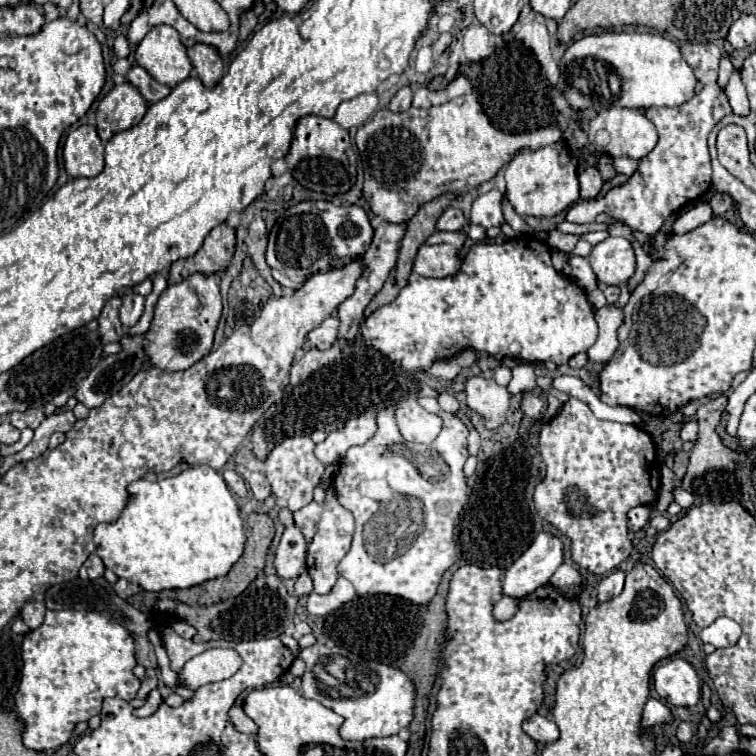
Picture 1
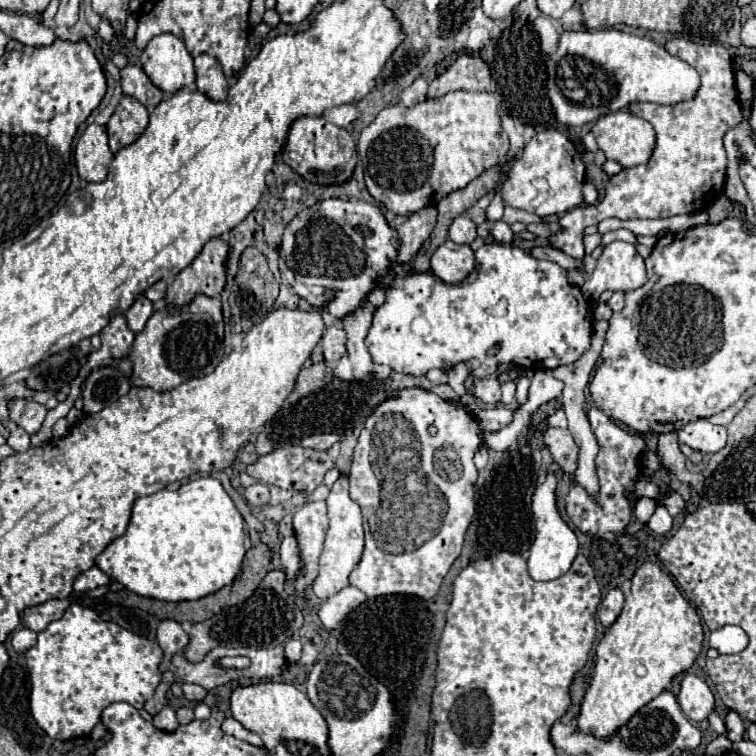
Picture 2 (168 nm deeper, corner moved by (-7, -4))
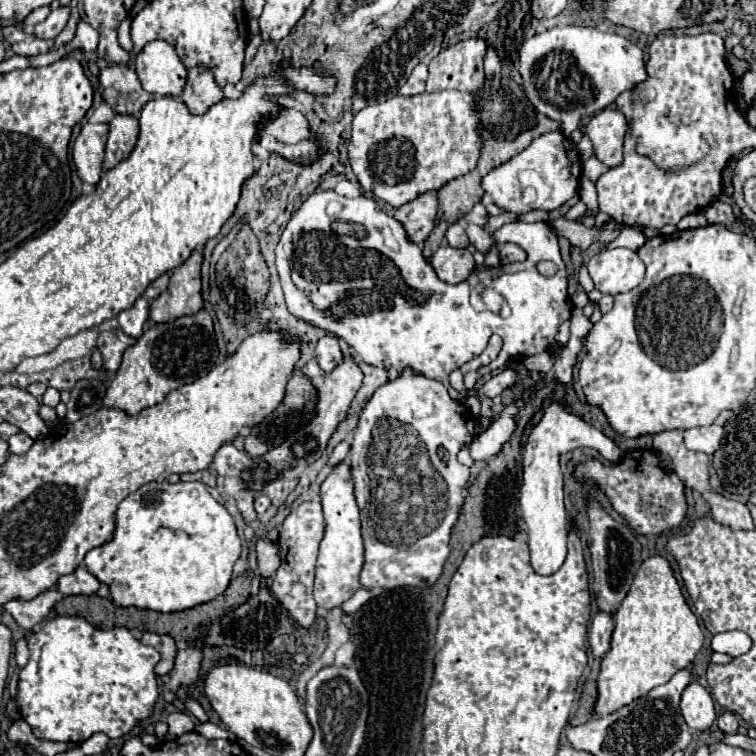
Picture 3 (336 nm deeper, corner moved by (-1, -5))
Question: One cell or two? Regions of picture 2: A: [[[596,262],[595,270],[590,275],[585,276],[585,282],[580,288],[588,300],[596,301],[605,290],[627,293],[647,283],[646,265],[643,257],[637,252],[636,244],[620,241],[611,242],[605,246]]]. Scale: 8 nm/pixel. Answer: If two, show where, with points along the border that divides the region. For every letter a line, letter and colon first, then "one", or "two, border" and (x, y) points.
A: one

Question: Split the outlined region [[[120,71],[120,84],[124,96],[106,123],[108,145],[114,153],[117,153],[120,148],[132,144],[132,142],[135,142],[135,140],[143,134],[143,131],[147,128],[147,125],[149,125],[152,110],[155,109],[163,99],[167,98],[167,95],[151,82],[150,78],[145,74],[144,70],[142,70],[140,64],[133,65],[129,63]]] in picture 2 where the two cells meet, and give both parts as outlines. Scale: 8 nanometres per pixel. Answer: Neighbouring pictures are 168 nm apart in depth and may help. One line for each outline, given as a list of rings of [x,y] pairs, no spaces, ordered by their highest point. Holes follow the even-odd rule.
[[[129,63],[120,71],[123,94],[137,98],[143,106],[146,106],[148,111],[152,112],[163,99],[167,98],[167,95],[151,82],[140,64]]]
[[[124,95],[106,123],[111,151],[117,153],[135,142],[149,125],[150,113],[137,98]]]

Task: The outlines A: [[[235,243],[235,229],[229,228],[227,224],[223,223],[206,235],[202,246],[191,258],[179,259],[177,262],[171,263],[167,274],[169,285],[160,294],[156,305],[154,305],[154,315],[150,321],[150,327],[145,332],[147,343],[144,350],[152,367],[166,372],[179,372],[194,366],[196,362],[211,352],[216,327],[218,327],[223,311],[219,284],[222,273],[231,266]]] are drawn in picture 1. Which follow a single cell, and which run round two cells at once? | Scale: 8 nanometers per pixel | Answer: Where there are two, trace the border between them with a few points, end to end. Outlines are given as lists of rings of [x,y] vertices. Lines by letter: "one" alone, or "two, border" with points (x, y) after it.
A: two, border (221, 274), (219, 272), (206, 275), (194, 272), (186, 279), (169, 285)

